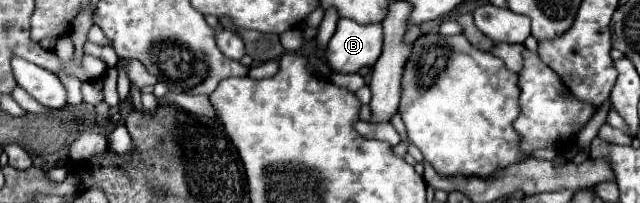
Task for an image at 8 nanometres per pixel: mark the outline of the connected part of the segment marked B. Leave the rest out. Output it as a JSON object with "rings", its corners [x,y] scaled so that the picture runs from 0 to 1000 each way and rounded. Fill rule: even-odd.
{"rings":[[[531,94],[525,163],[519,172],[506,300],[519,360],[559,360],[566,330],[581,330],[594,281],[597,232],[597,123],[559,123],[550,94]]]}

